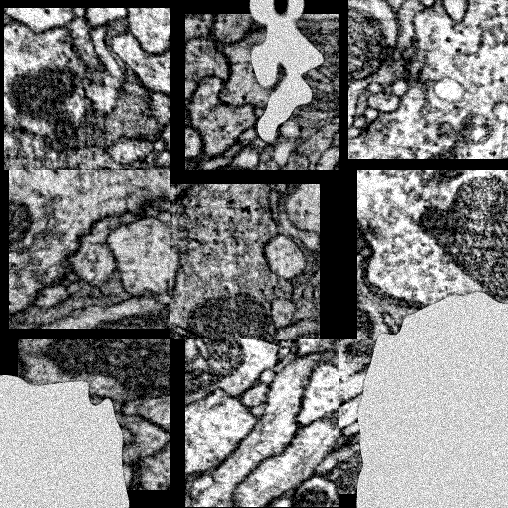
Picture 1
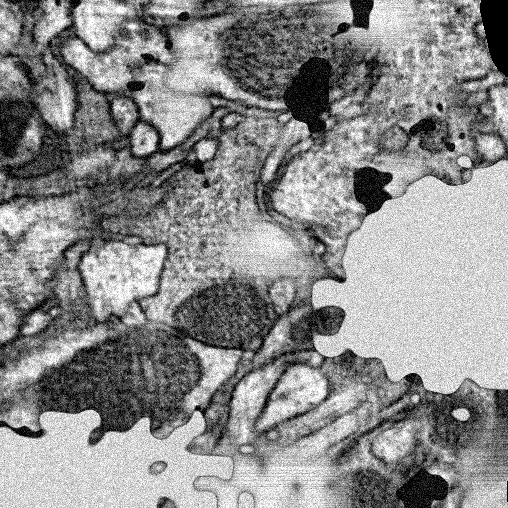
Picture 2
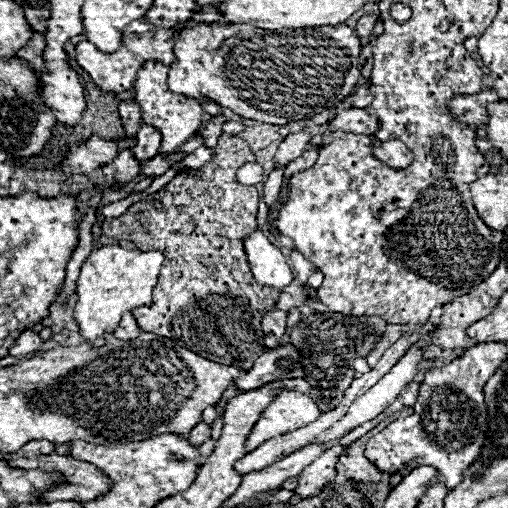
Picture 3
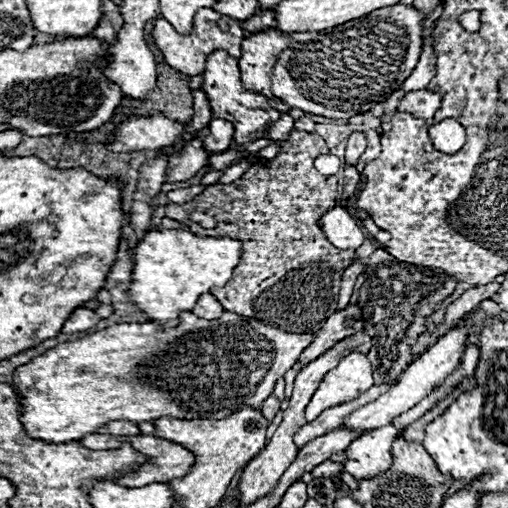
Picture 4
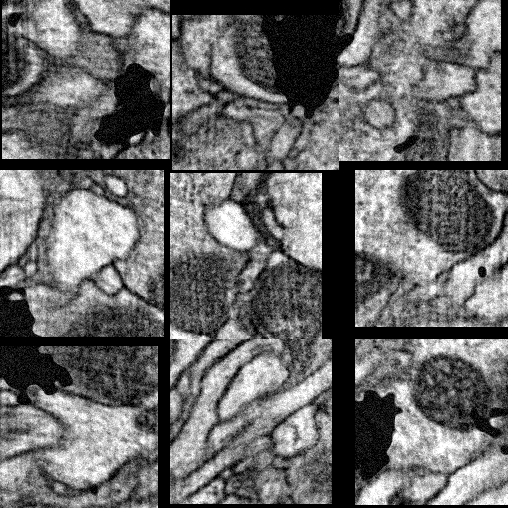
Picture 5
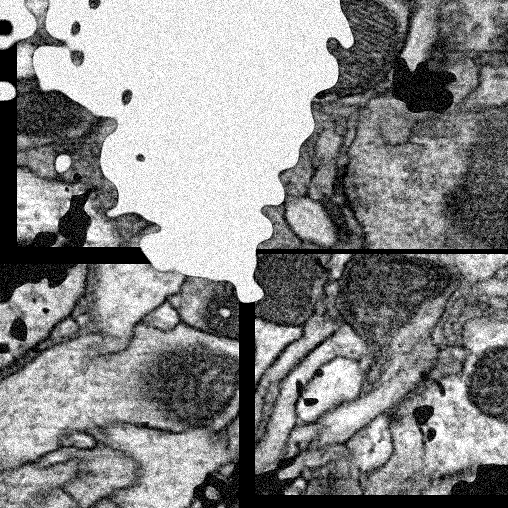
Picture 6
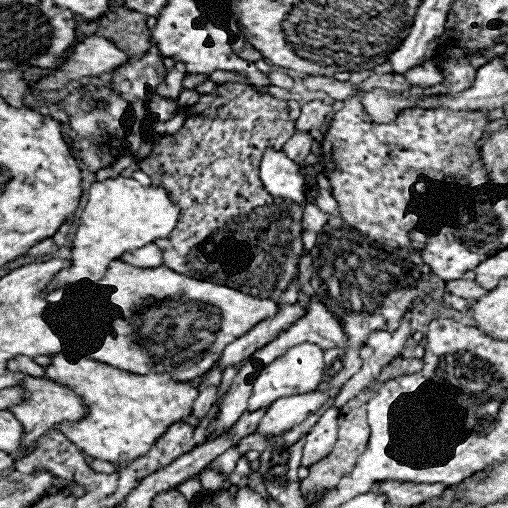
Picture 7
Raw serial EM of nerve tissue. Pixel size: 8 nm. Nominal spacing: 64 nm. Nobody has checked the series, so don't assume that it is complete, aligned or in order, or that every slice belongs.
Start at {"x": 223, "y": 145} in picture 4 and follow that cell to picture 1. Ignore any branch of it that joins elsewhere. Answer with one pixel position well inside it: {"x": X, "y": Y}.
{"x": 190, "y": 146}

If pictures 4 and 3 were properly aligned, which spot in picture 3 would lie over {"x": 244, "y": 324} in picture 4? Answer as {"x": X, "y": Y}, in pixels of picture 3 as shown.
{"x": 160, "y": 345}

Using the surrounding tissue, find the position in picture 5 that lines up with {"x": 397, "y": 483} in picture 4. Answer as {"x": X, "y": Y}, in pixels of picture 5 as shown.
{"x": 321, "y": 450}

